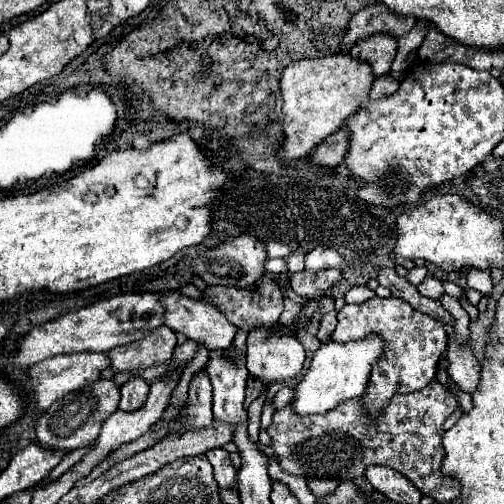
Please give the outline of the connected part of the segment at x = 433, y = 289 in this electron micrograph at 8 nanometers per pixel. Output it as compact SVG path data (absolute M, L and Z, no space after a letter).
M426 276L422 284L418 284L418 292L426 298L432 298L432 300L440 300L440 296L444 294L444 288L442 288L442 282L438 278L432 278L432 276Z

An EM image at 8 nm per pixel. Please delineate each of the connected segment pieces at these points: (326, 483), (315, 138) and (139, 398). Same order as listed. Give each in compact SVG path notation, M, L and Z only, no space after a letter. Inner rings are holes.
M308 480L308 488L316 498L326 498L336 490L338 482L336 480Z
M332 54L318 60L300 60L286 66L280 78L282 92L282 132L284 140L274 154L280 162L306 158L324 138L336 132L342 122L356 112L368 98L372 86L372 72L368 64L362 64L348 54Z
M132 376L126 384L120 386L120 410L124 412L132 412L136 408L140 408L148 396L148 382L142 376Z

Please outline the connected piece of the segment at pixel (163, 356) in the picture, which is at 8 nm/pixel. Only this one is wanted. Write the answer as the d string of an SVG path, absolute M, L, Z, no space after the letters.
M158 326L142 340L110 350L108 360L114 372L132 372L168 362L174 356L174 348L176 334L168 326Z

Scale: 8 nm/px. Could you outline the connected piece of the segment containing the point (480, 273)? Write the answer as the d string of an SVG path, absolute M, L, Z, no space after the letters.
M470 270L466 276L468 288L478 290L480 294L490 294L492 292L492 282L490 282L490 272L488 270Z

